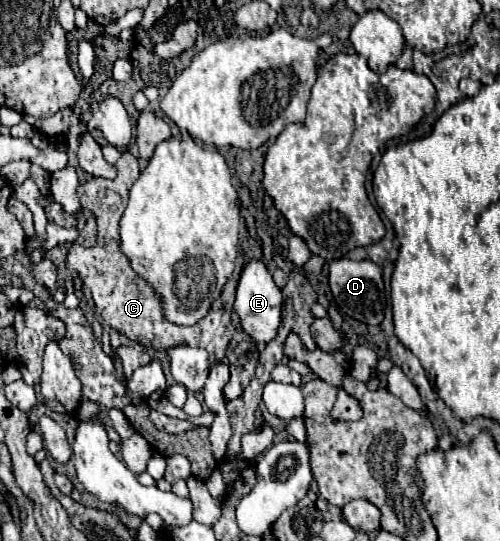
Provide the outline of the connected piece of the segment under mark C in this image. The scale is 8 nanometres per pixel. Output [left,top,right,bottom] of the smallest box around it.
[67,151,235,367]

